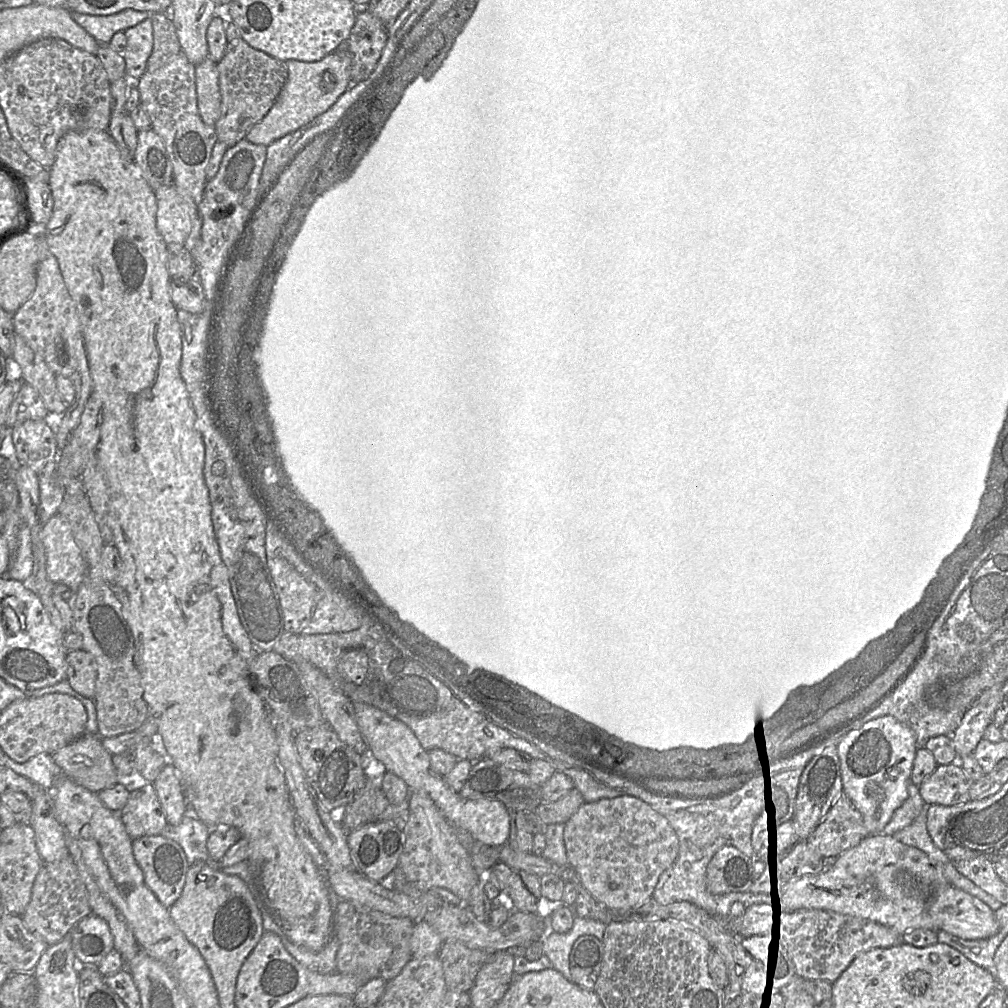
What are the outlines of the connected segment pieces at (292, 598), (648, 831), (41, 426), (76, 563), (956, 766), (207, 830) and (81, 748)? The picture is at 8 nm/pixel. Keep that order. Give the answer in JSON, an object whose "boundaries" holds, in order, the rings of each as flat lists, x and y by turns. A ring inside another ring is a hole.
{"boundaries":[[[269,519,265,528,265,553,278,595,284,633,338,633,356,630,360,626,363,613,361,608,331,586,308,564]],[[621,796,613,799,601,799,596,802,584,802,581,807,565,823,564,843,569,865,576,871,582,885,603,905,613,912,629,913,643,905,653,898,653,892,657,885,660,875,667,870,676,860,679,850,677,835,668,821,649,804,631,796]],[[26,420,11,428,16,460,35,473,49,462,55,462,59,453,54,425,44,420]],[[56,513,43,525,41,540,45,549,48,579,76,590,84,576,85,562,69,521]],[[959,758,949,764,938,765,937,768,920,784,920,793,927,804,956,805,970,801,969,791,974,781,965,773]],[[184,816,177,826,166,825,161,835,176,842,183,850,187,864,205,862,217,864,207,851,206,842,214,828,209,827,194,816]],[[82,734,76,740,54,752,52,759,63,775,93,793,99,793,116,785,119,781,112,762,112,755,103,747,101,738,97,734]]]}

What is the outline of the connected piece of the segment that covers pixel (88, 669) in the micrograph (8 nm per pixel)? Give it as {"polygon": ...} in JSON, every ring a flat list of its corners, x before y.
{"polygon":[[85,650,68,651,66,655,67,680,80,695,94,701,96,688,96,662]]}

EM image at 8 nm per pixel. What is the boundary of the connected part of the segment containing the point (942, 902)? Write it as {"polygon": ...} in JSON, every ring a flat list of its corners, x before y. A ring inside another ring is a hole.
{"polygon":[[951,884,939,889,928,907,928,913,938,929,962,939,986,939,999,931,995,913,986,903]]}

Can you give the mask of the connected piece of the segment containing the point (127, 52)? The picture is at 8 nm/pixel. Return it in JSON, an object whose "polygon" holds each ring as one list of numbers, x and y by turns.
{"polygon":[[150,18,123,31,127,45,122,53,126,76,136,82,146,72,146,65,153,49,153,27]]}

